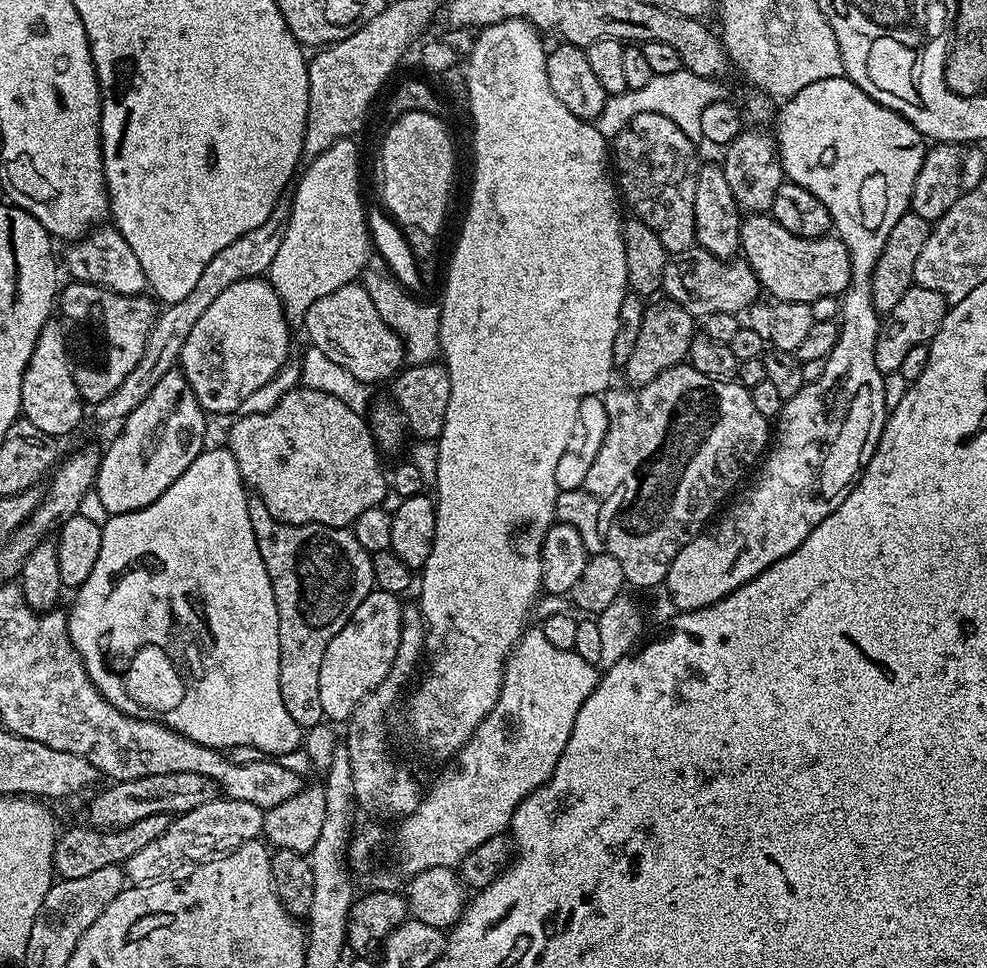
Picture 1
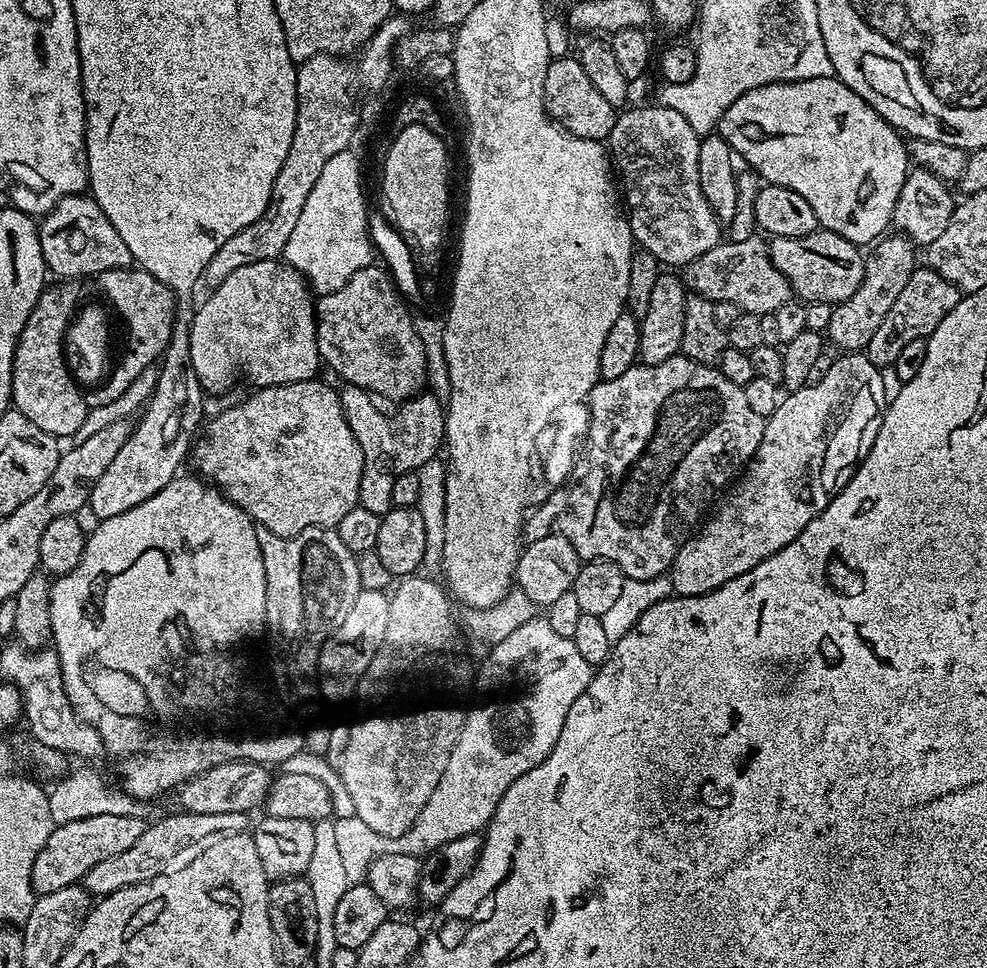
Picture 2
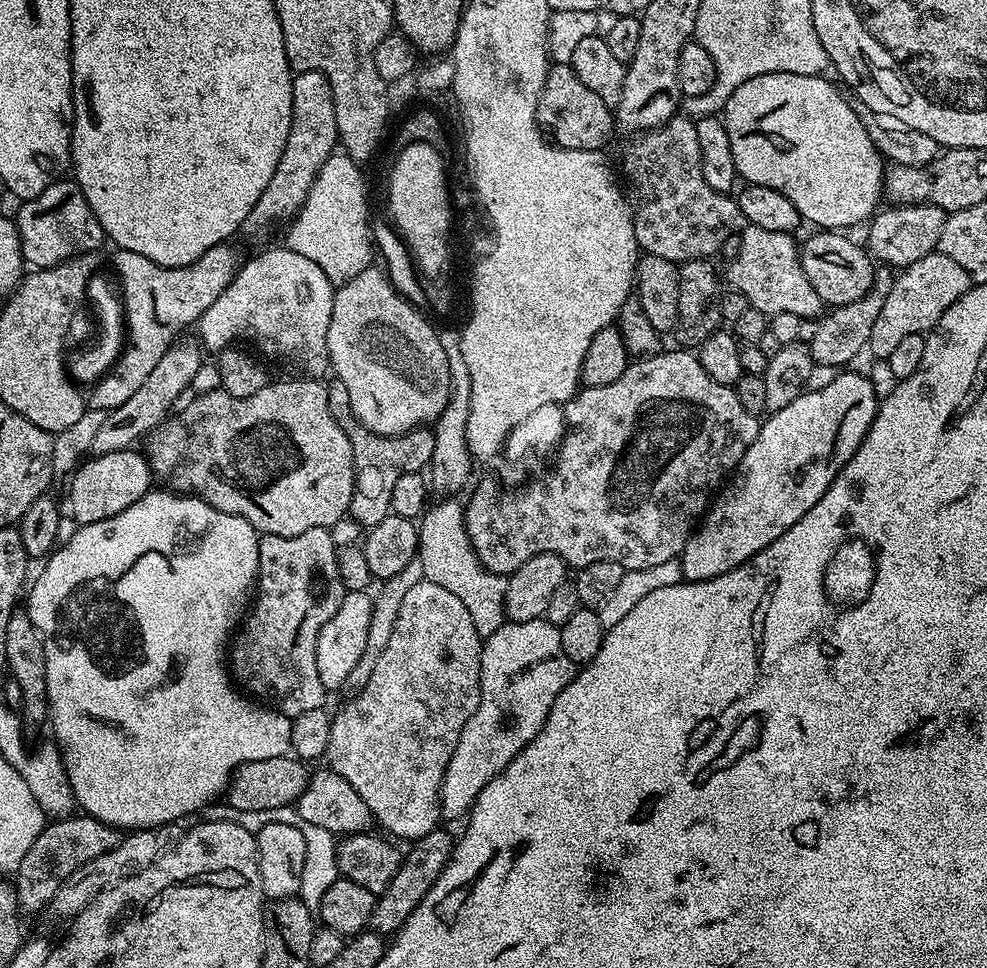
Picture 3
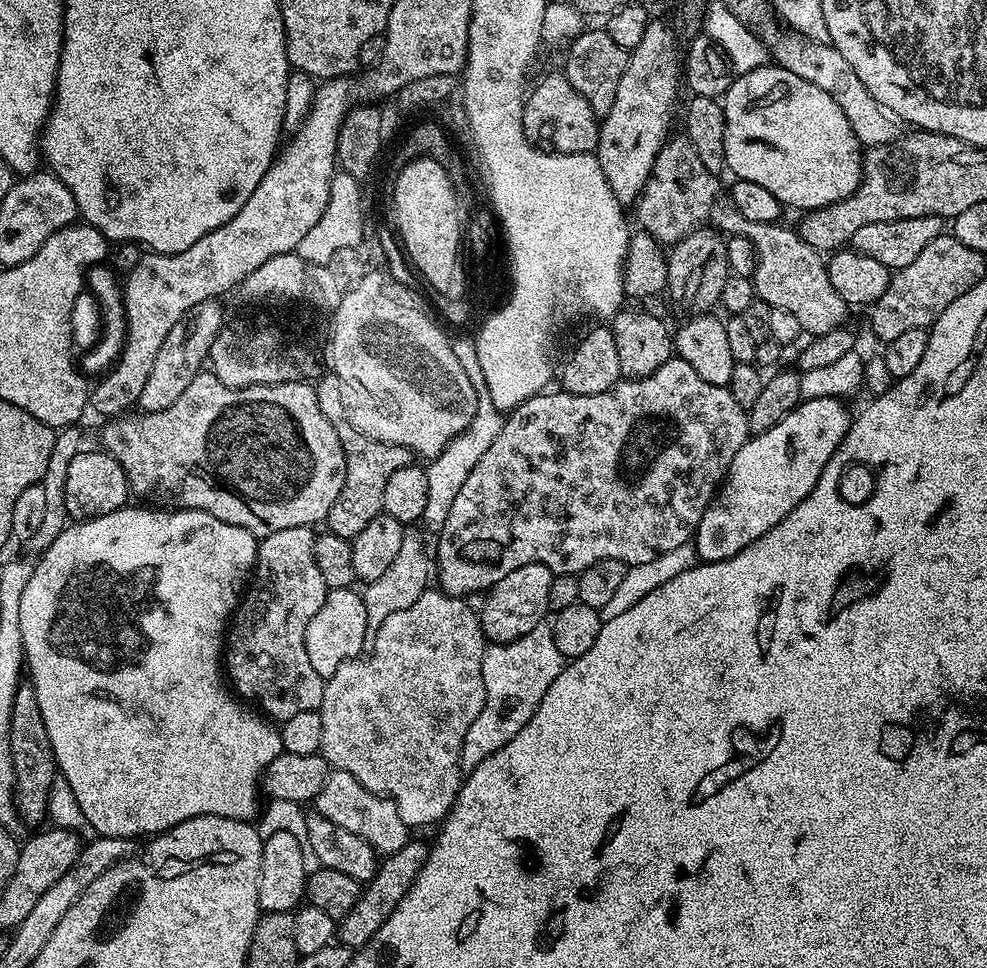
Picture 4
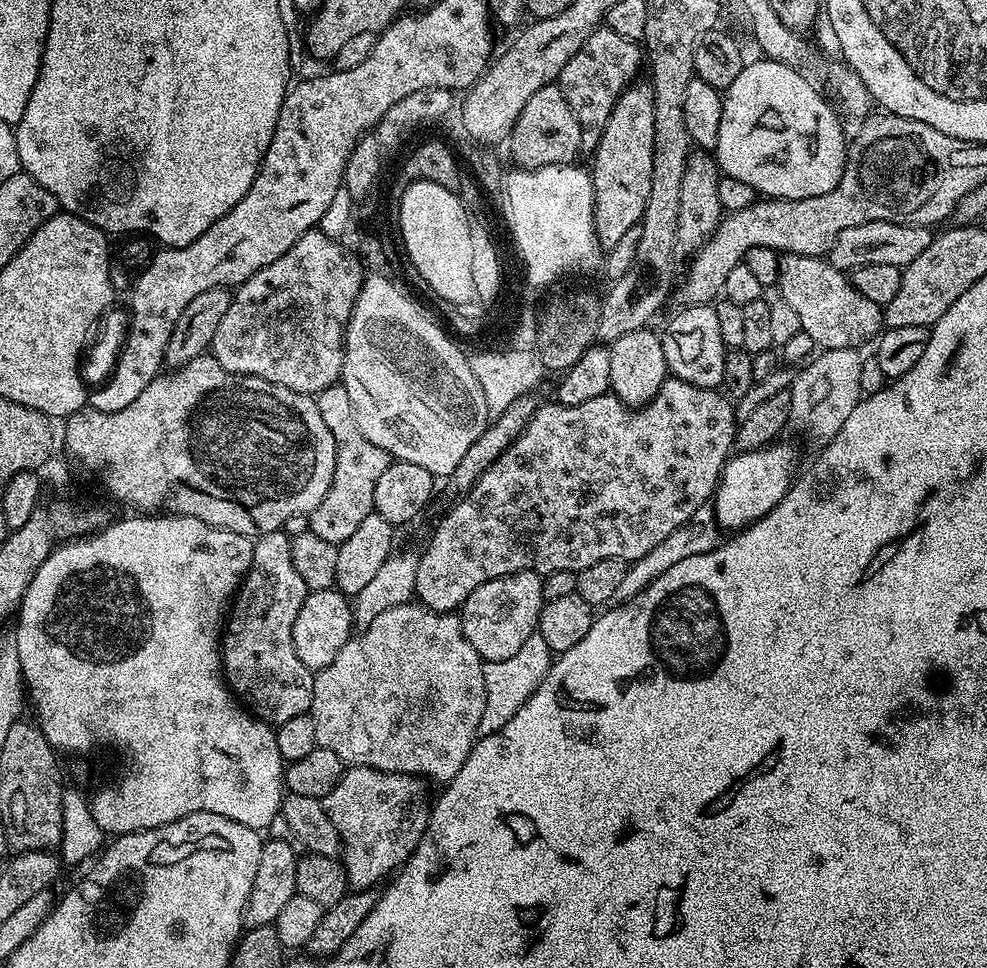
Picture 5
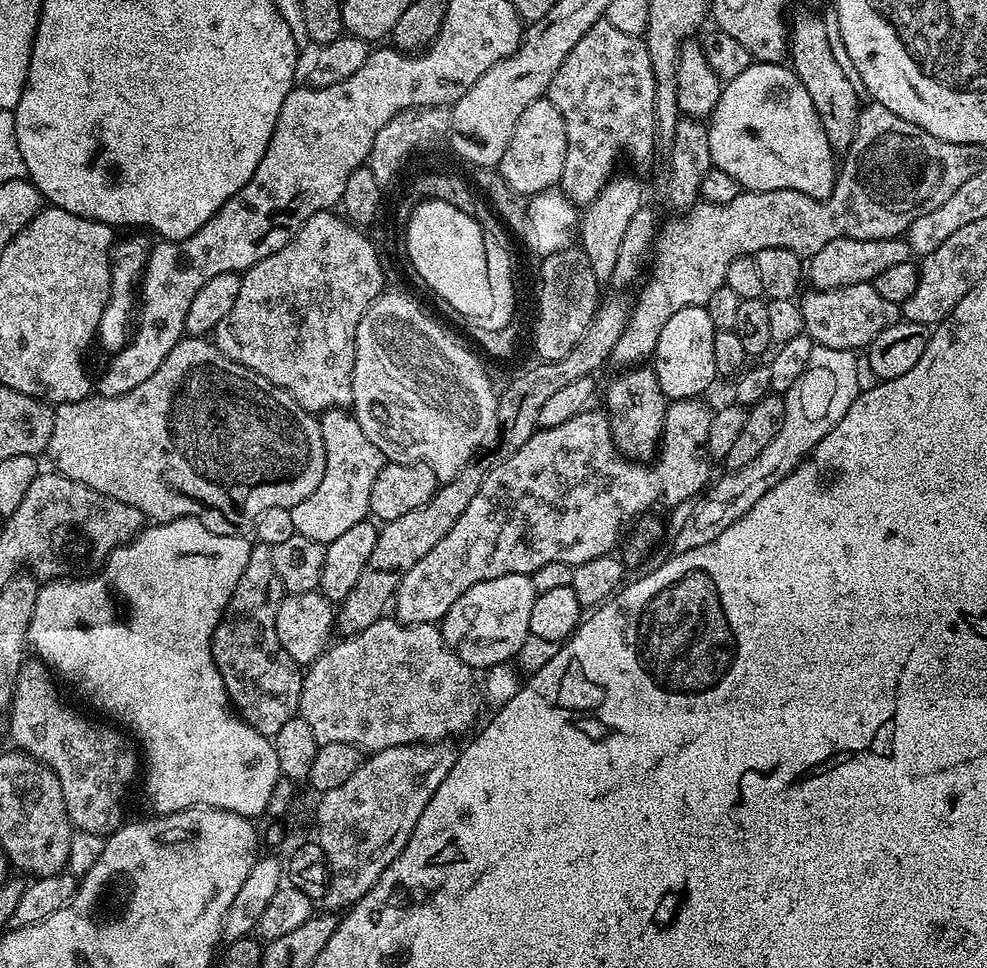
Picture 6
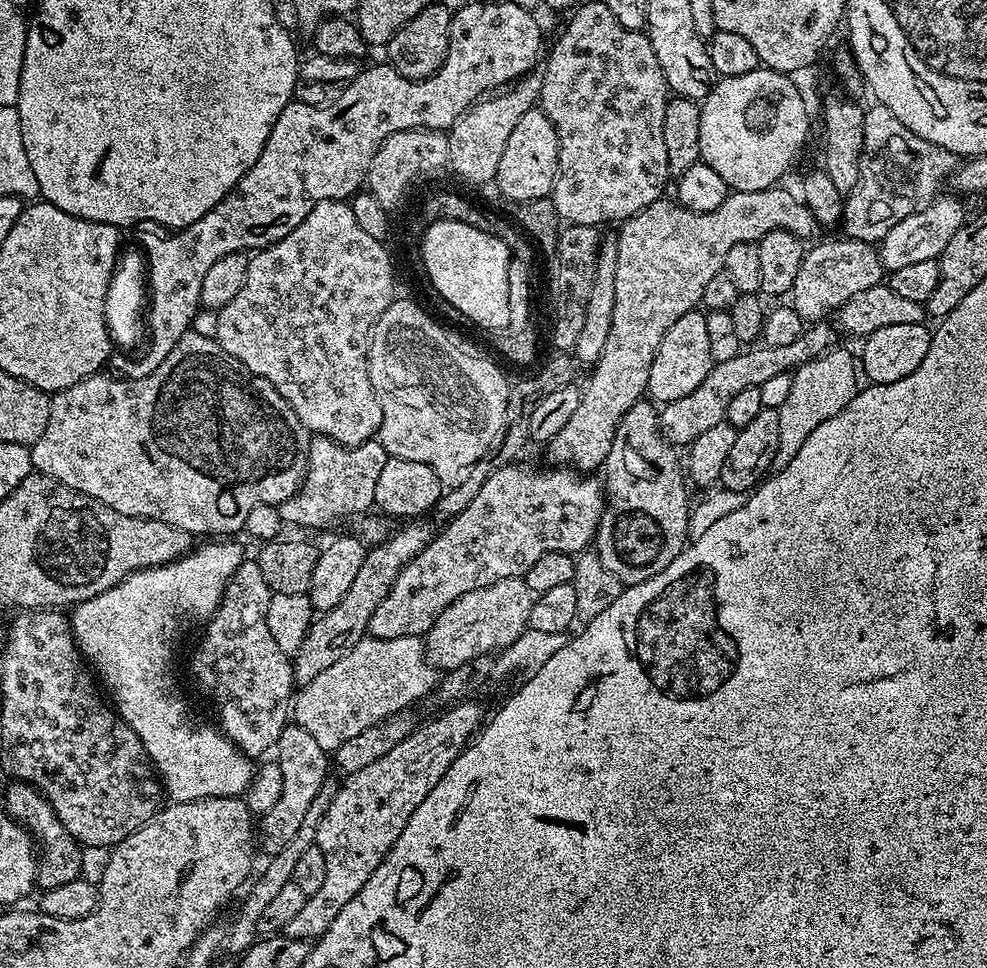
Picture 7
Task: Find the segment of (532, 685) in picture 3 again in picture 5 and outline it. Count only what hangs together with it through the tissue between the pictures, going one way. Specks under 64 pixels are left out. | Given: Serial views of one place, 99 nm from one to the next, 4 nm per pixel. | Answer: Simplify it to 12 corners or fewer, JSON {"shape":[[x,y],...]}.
{"shape":[[537,634],[485,663],[480,736],[502,730],[538,690],[553,652]]}

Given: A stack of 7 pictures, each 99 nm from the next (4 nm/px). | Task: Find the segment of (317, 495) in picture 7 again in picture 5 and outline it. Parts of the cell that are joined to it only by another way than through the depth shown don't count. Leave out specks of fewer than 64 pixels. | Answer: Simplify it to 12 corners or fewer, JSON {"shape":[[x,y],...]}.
{"shape":[[343,383],[314,399],[334,434],[330,490],[309,515],[339,546],[374,510],[390,457],[358,430]]}

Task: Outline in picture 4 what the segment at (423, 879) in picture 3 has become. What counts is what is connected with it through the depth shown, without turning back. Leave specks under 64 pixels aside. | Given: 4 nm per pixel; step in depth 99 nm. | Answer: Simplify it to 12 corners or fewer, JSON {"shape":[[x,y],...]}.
{"shape":[[412,838],[383,857],[338,921],[355,950],[394,914],[422,866],[427,843]]}

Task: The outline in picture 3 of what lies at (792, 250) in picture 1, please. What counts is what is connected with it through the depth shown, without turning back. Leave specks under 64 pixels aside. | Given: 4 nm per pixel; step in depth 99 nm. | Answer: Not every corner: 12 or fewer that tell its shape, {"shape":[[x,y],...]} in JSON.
{"shape":[[840,230],[799,245],[821,305],[858,302],[872,288],[871,255]]}

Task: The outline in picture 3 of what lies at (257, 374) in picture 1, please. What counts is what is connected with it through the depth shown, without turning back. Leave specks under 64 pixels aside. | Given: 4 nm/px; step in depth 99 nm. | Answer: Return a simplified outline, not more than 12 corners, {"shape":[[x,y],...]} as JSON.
{"shape":[[268,248],[200,315],[219,354],[240,340],[301,368],[330,368],[334,283]]}

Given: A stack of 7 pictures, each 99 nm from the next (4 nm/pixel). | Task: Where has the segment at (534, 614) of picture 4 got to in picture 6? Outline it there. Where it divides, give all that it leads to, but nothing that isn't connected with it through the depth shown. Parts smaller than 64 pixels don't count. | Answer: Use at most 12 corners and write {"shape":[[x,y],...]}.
{"shape":[[531,575],[478,582],[439,625],[473,670],[530,640]]}

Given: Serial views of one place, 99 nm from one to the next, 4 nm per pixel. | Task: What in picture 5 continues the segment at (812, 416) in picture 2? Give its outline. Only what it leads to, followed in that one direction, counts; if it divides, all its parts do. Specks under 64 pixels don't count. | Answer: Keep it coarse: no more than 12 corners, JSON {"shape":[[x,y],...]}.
{"shape":[[796,448],[733,455],[714,493],[721,529],[770,514],[798,472]]}

